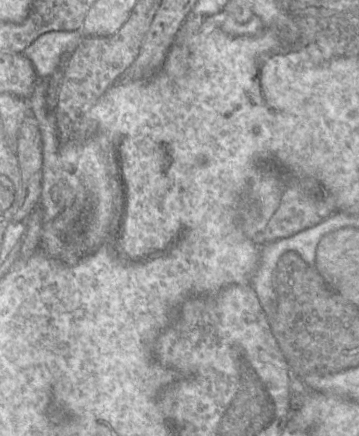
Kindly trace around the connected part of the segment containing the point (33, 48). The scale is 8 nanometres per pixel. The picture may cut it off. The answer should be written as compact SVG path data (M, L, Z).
M50 31L40 35L24 51L39 79L46 79L67 62L84 36L76 31Z

